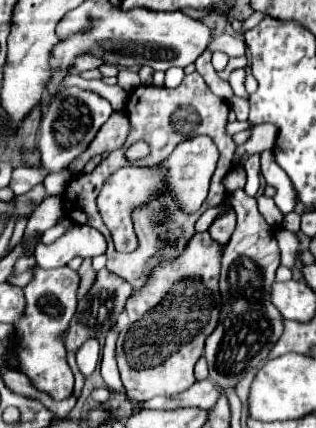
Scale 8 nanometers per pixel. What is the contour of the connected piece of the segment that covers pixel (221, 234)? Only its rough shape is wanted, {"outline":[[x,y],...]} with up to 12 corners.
{"outline":[[230,209],[210,227],[210,237],[224,247],[236,227]]}

